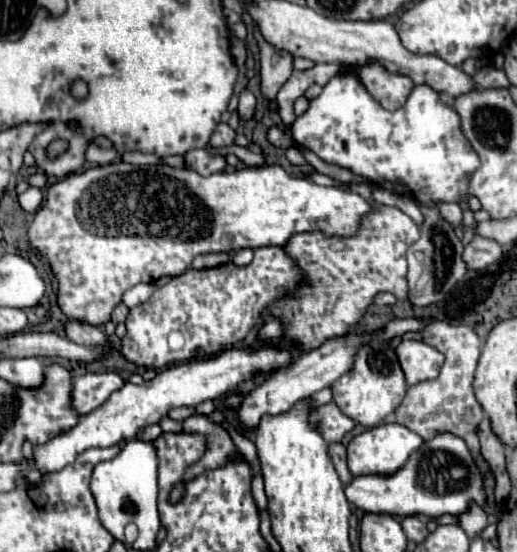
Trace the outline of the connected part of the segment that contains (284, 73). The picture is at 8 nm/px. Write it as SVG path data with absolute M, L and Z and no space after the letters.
M255 24L253 28L257 44L261 48L261 94L265 96L265 100L273 100L293 72L293 54L271 46L269 42L265 42Z

